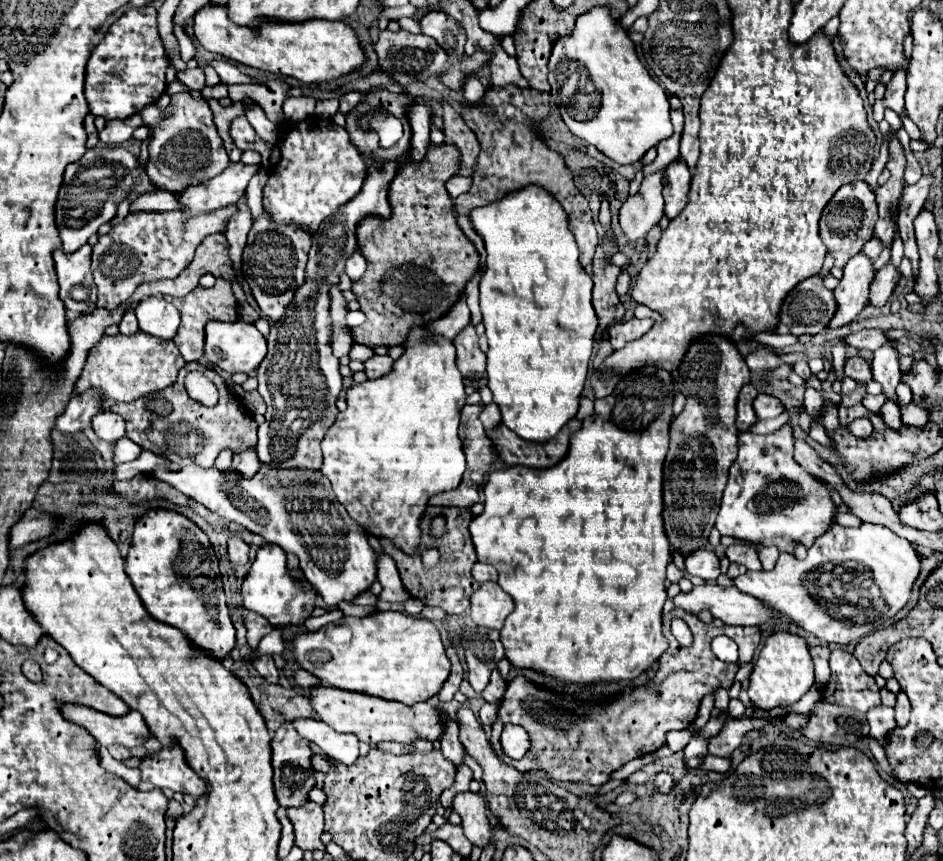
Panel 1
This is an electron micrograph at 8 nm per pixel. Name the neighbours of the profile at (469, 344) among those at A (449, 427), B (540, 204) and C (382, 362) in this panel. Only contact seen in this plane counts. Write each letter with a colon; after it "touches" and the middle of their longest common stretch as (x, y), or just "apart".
A: touches (457, 364)
B: touches (485, 370)
C: apart

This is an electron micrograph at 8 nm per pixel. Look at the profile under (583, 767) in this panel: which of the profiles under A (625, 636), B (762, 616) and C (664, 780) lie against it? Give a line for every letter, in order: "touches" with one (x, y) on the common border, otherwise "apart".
A: touches (665, 637)
B: touches (735, 625)
C: apart

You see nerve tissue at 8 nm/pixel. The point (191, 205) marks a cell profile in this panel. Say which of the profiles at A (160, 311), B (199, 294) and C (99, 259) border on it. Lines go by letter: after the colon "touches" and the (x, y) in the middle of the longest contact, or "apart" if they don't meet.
A: apart
B: apart
C: touches (206, 212)

